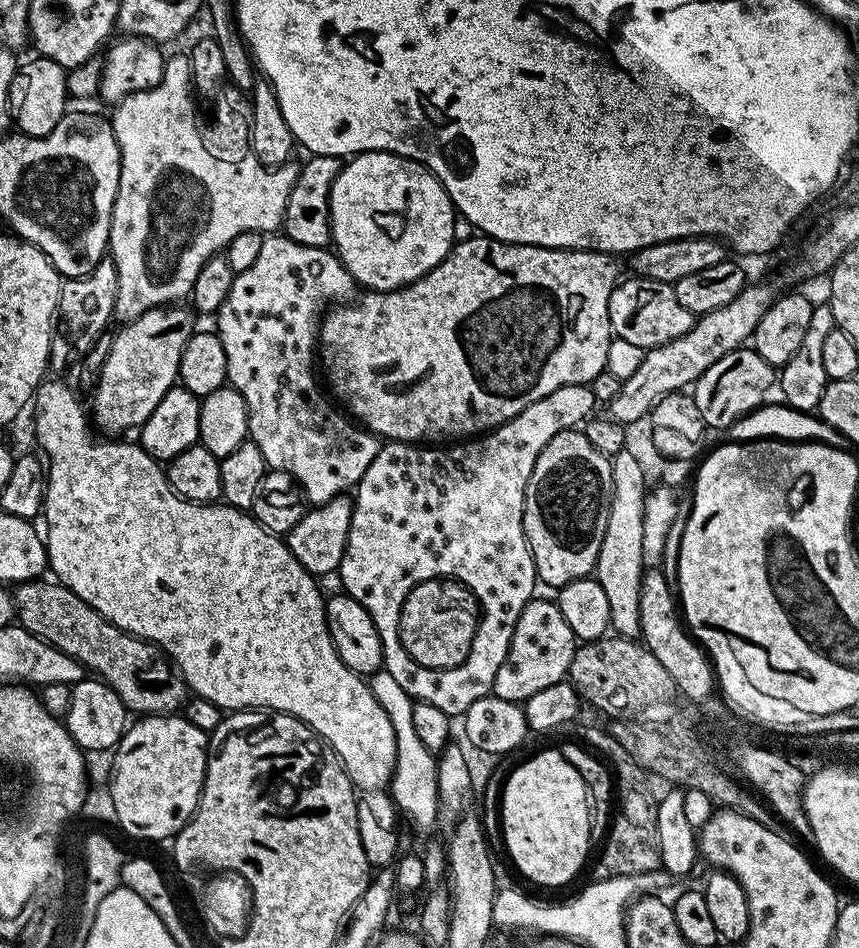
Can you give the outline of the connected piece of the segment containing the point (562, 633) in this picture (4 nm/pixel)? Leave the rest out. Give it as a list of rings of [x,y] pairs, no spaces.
[[[539,598],[529,600],[516,623],[510,650],[502,666],[498,666],[492,692],[498,698],[507,700],[529,700],[531,696],[538,694],[538,690],[546,690],[546,686],[559,684],[567,677],[577,647],[574,630],[566,626],[566,618],[562,618],[562,610],[555,602]]]

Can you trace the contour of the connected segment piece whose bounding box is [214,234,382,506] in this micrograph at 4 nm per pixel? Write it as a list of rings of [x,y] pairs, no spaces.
[[[268,234],[264,236],[262,251],[253,265],[233,275],[226,302],[222,302],[220,311],[214,316],[215,331],[222,342],[222,350],[226,350],[227,383],[242,394],[242,402],[246,402],[249,437],[258,450],[262,450],[262,458],[269,469],[290,474],[303,486],[312,506],[325,504],[330,498],[355,489],[382,447],[381,437],[353,422],[343,411],[340,413],[326,392],[324,397],[316,381],[321,309],[329,302],[355,297],[356,291],[356,279],[346,270],[335,251],[302,246],[283,234]]]

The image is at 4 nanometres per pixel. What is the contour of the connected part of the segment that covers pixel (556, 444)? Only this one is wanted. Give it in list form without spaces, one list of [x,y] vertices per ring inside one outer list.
[[[580,430],[559,432],[554,438],[550,438],[550,442],[542,450],[542,454],[538,454],[538,462],[534,462],[534,470],[530,474],[530,482],[524,487],[524,536],[528,539],[528,549],[532,551],[532,561],[536,567],[536,575],[541,585],[549,584],[553,590],[559,590],[565,588],[570,582],[591,577],[595,573],[602,540],[606,535],[608,515],[611,510],[611,470],[611,459],[602,455],[598,450],[594,450],[594,446],[590,446],[590,442],[584,436],[583,431]]]

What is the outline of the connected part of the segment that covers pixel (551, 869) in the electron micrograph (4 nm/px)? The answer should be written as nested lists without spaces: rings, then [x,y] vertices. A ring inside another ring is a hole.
[[[559,751],[540,752],[520,764],[508,776],[504,784],[504,801],[498,805],[498,811],[504,830],[504,848],[516,868],[528,880],[536,884],[545,884],[548,888],[560,888],[568,884],[580,872],[584,859],[588,856],[588,844],[593,843],[588,821],[590,801],[588,791],[574,766],[566,762]]]

